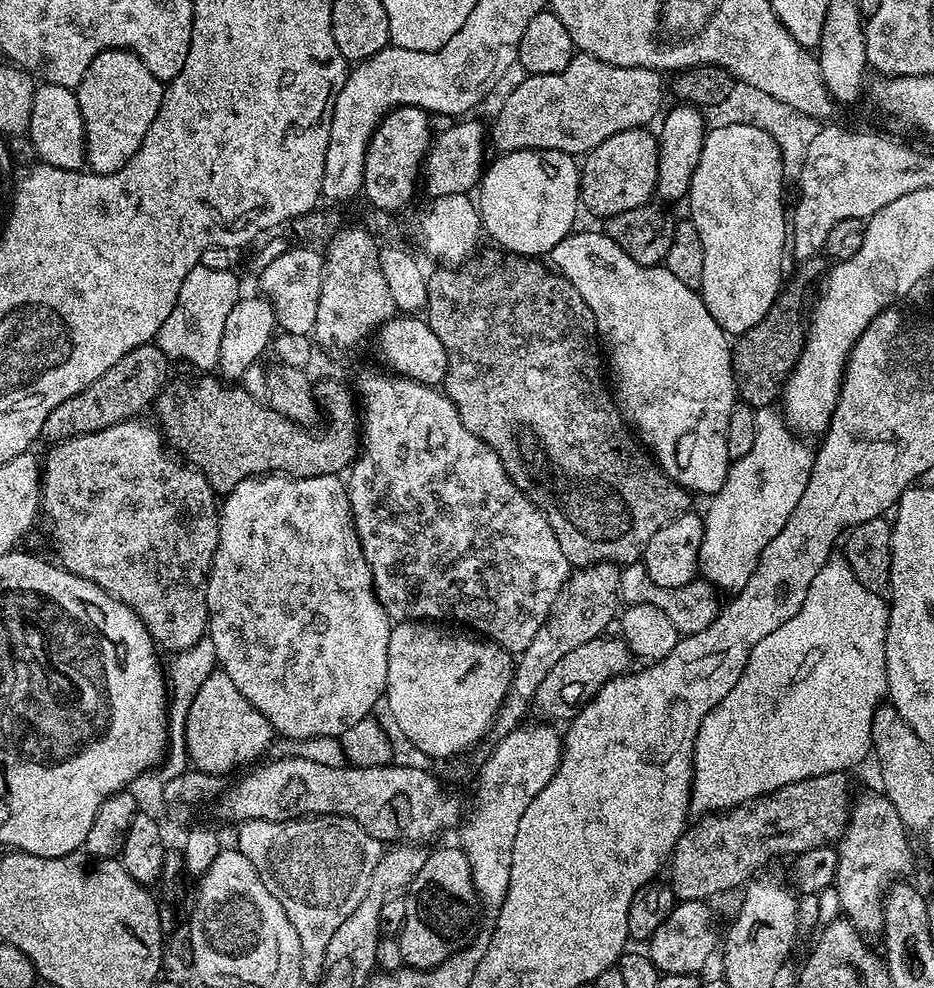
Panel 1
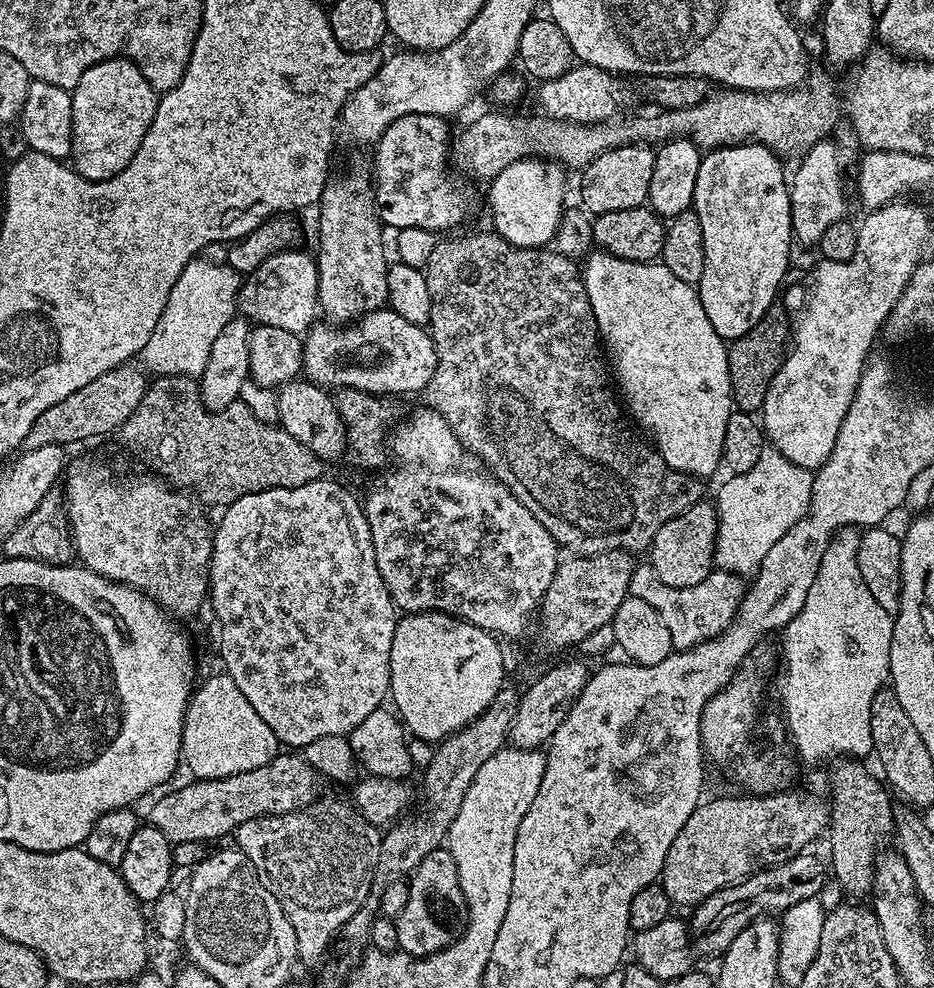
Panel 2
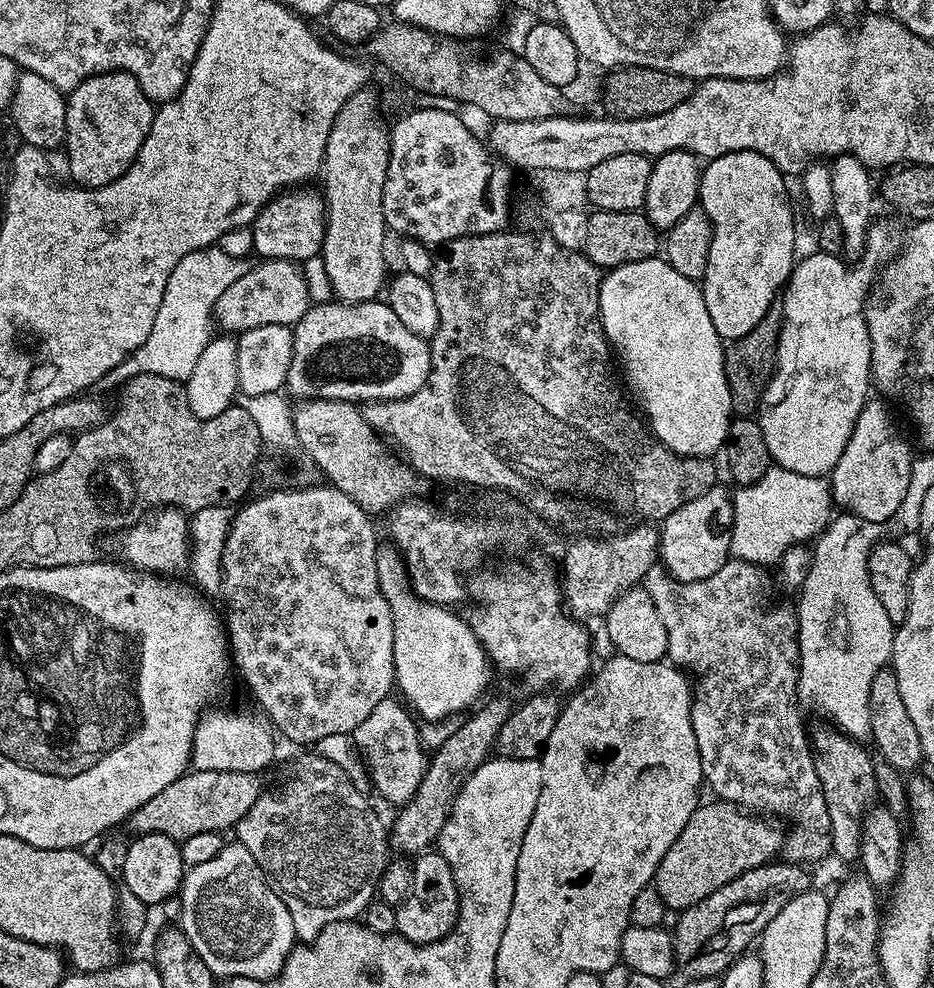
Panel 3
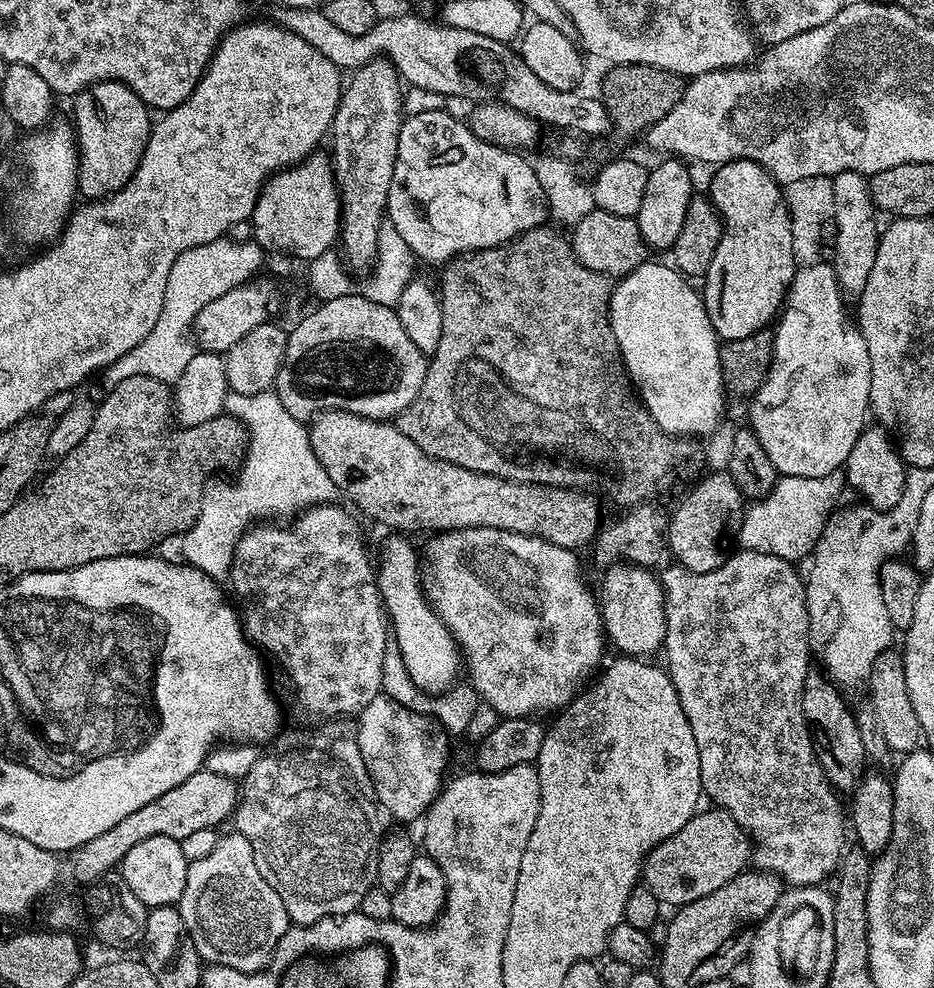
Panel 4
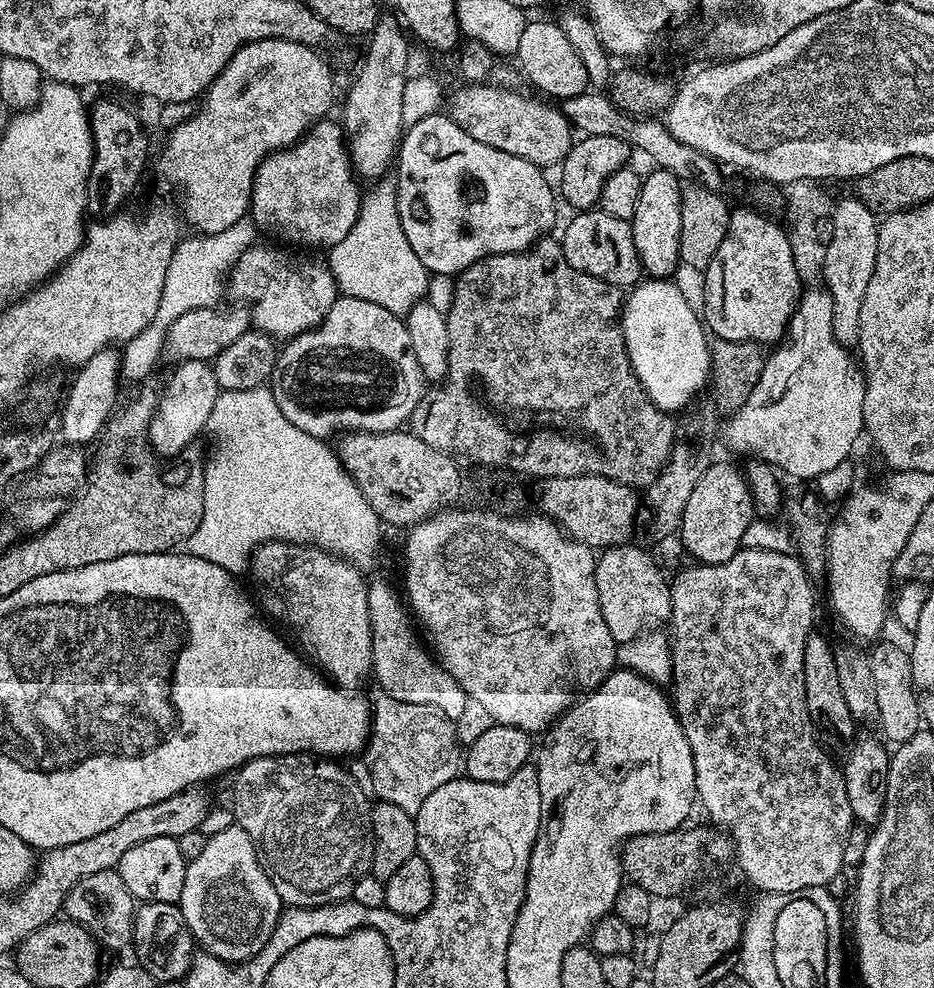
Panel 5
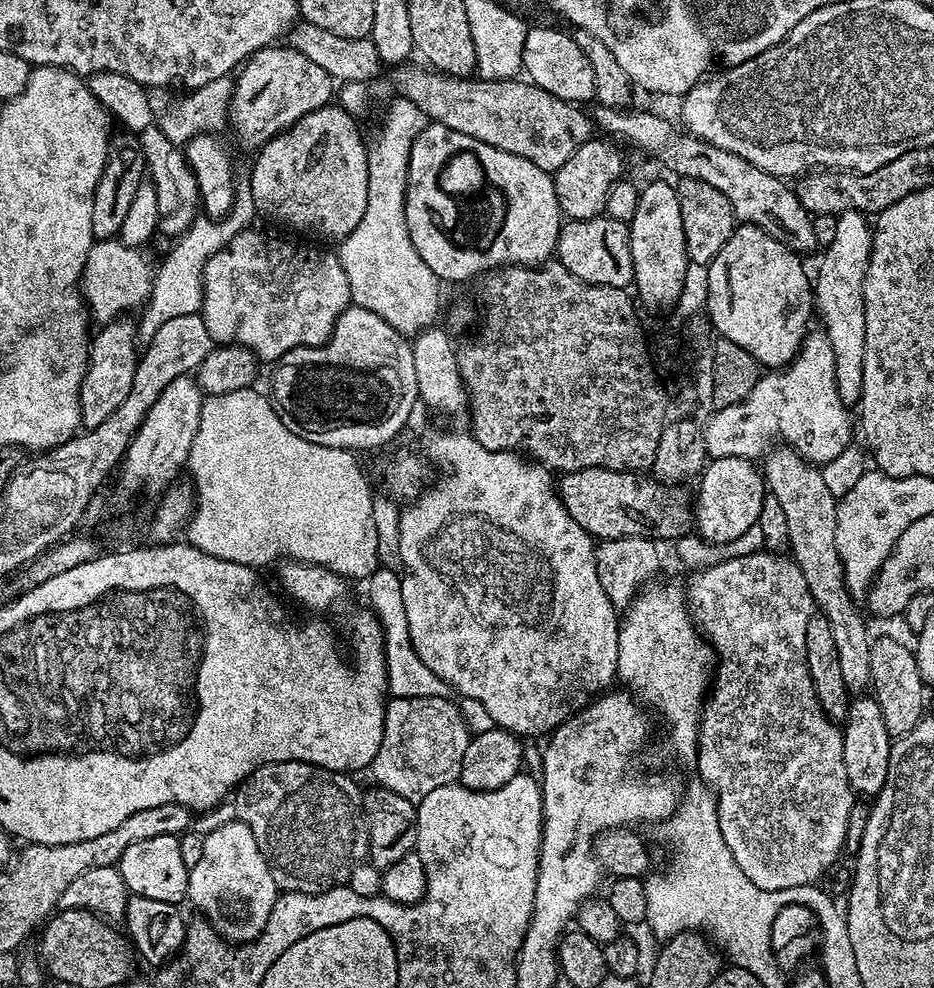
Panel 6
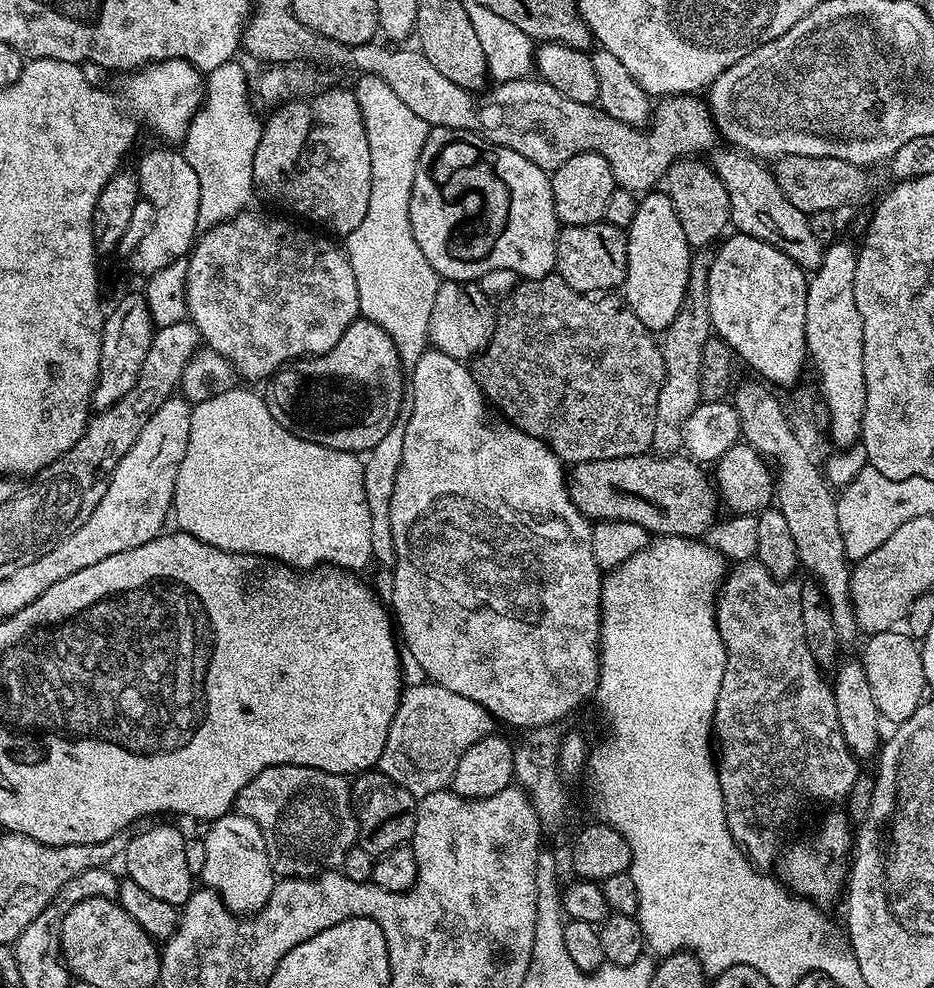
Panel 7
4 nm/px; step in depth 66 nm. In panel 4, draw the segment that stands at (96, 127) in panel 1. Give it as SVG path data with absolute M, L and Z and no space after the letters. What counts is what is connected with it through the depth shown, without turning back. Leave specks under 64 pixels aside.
M117 80L89 84L83 92L76 93L74 103L70 120L80 153L76 186L85 201L104 200L122 190L134 170L138 170L152 133L154 116L130 86Z

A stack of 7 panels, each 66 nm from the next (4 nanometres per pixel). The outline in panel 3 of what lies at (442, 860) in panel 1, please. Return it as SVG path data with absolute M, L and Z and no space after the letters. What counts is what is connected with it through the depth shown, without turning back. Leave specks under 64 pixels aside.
M429 850L415 857L412 869L414 886L410 886L410 894L396 908L396 932L415 944L438 942L452 933L460 909L458 886L450 862L446 862L438 850Z

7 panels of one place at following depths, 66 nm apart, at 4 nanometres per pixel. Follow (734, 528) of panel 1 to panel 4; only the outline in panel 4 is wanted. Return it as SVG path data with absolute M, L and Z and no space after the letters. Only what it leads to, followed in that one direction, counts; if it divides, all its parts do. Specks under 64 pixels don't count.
M843 471L831 472L822 478L798 478L797 476L780 476L776 486L770 490L761 500L751 501L743 509L739 517L741 549L749 552L761 552L762 554L774 554L783 560L800 562L800 559L811 557L812 549L816 546L816 540L822 534L826 522L837 511L841 503L840 495L846 492L846 476Z

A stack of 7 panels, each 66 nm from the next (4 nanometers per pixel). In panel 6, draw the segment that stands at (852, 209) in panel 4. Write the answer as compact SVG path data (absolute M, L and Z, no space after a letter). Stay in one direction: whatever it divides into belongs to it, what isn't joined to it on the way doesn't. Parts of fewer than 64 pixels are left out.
M841 212L836 217L838 231L834 234L834 242L823 249L819 257L818 276L814 281L814 312L820 316L819 327L830 338L830 350L834 350L834 362L836 363L836 385L844 403L849 406L856 406L860 403L862 394L862 358L866 354L866 310L862 298L862 286L864 285L864 271L870 258L872 249L872 229L869 217L865 213Z

